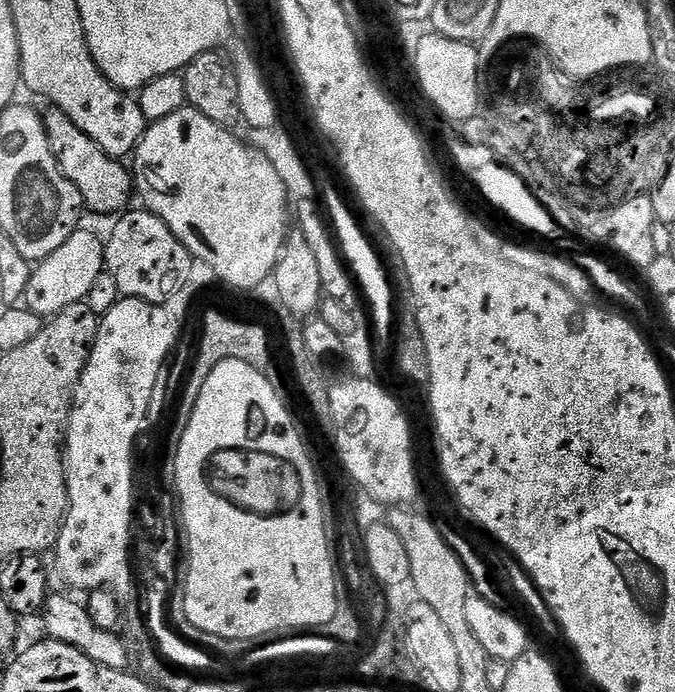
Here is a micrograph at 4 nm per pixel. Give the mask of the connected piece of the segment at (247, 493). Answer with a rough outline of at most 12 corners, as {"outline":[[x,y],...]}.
{"outline":[[220,454],[206,488],[228,506],[298,508],[302,474],[280,456]]}

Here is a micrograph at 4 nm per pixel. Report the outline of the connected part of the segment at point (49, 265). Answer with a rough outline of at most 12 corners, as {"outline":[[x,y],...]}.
{"outline":[[78,230],[32,269],[23,307],[87,301],[105,241]]}

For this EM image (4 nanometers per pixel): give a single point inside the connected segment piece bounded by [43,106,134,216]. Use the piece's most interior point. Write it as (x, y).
(104, 184)

